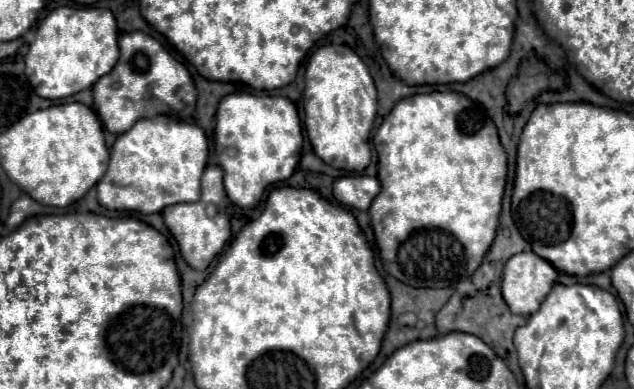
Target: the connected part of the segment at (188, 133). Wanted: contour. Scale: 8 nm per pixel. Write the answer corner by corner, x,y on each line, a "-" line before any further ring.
170,115
140,119
132,129
118,135
112,145
108,171
96,185
98,203
106,209
130,209
150,215
180,201
198,201
206,161
208,141
204,129
196,123

